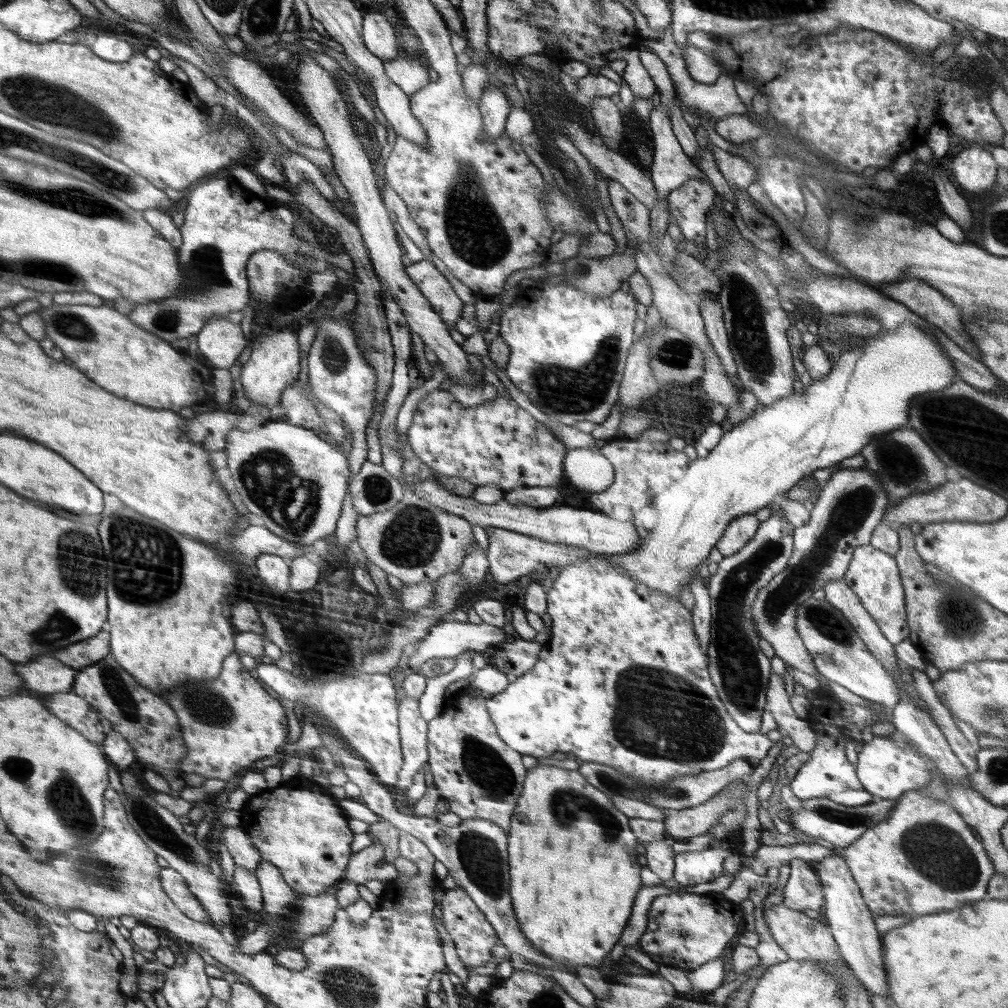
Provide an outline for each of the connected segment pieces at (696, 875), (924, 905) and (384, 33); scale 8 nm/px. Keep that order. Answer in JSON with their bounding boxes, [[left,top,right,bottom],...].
[[674,843,730,886],[843,791,995,916],[364,12,398,60]]

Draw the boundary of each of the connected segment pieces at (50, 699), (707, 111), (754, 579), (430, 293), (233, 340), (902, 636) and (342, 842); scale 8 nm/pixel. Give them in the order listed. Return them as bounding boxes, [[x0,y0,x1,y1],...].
[[45,693,105,745],[639,24,748,121],[706,512,796,733],[406,259,464,329],[196,320,246,369],[844,544,910,645],[240,786,352,896]]

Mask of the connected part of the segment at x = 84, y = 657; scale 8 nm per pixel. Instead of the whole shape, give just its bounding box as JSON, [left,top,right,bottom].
[52,632,112,670]

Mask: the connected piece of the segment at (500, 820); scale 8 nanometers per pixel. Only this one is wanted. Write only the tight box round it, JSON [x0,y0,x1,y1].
[428,686,528,830]

